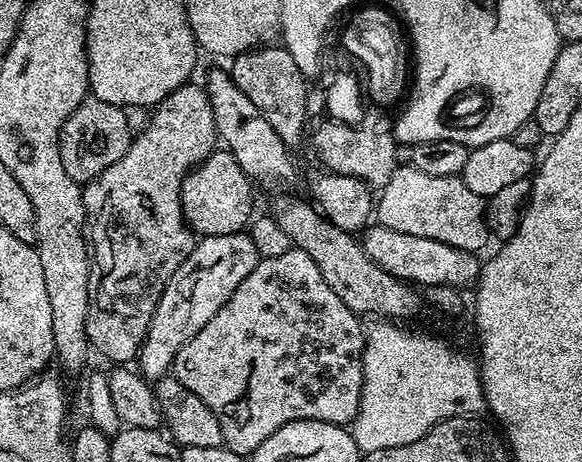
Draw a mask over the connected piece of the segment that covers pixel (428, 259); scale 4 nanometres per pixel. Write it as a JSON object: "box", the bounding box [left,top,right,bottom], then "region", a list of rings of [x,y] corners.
{"box":[362,226,482,289],"region":[[[368,226],[362,232],[362,243],[366,254],[398,279],[418,286],[443,286],[445,288],[463,289],[463,284],[475,285],[482,267],[482,260],[475,252],[458,250],[446,246],[446,242],[434,242],[434,238],[407,236],[398,230]]]}

